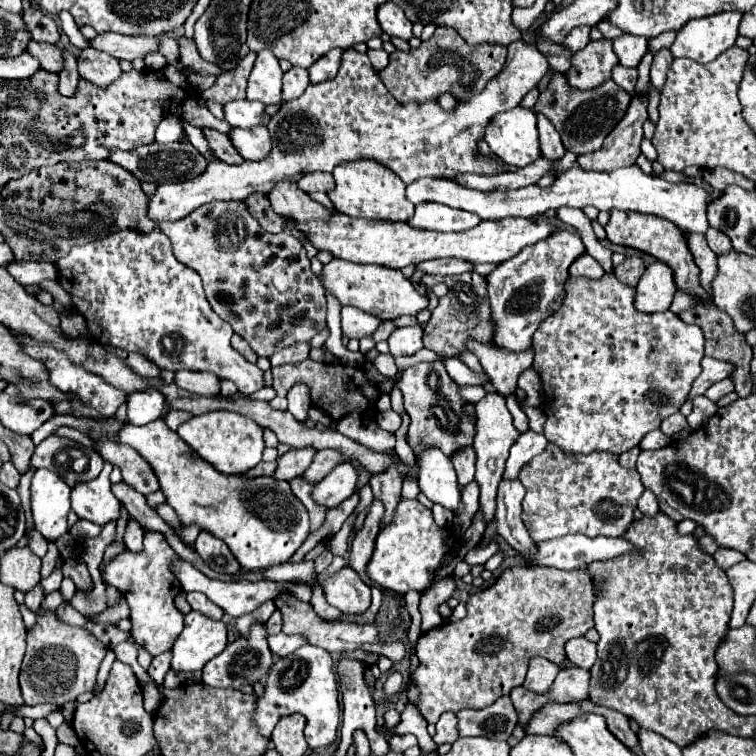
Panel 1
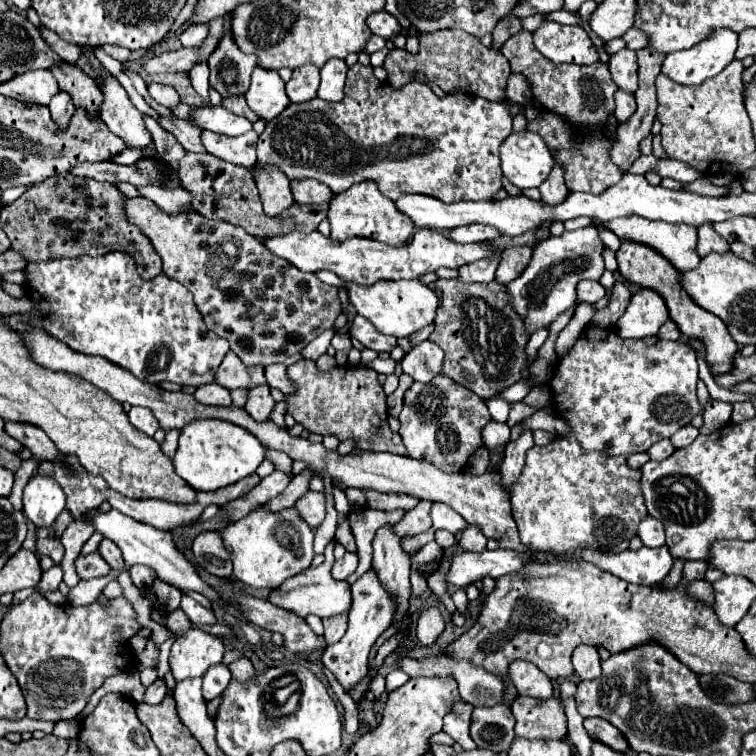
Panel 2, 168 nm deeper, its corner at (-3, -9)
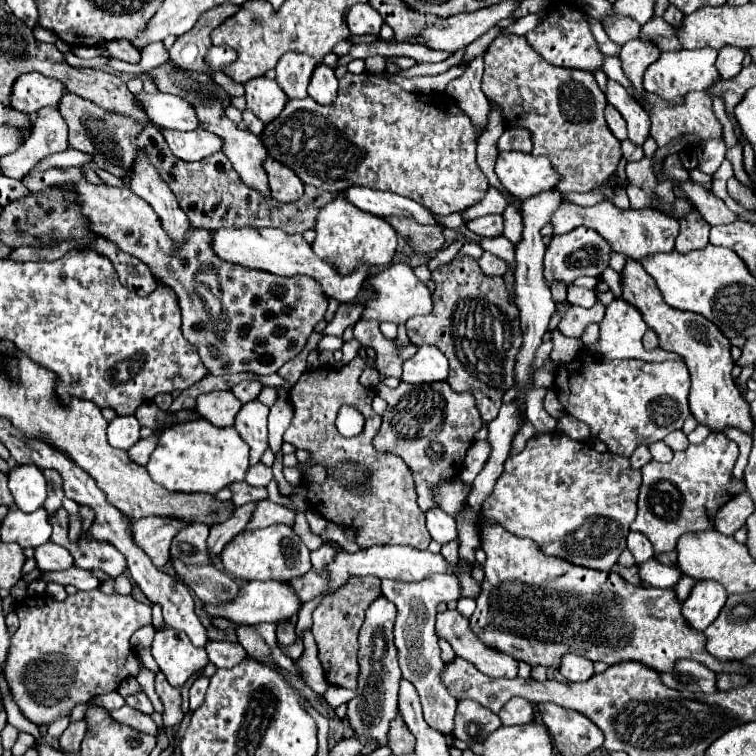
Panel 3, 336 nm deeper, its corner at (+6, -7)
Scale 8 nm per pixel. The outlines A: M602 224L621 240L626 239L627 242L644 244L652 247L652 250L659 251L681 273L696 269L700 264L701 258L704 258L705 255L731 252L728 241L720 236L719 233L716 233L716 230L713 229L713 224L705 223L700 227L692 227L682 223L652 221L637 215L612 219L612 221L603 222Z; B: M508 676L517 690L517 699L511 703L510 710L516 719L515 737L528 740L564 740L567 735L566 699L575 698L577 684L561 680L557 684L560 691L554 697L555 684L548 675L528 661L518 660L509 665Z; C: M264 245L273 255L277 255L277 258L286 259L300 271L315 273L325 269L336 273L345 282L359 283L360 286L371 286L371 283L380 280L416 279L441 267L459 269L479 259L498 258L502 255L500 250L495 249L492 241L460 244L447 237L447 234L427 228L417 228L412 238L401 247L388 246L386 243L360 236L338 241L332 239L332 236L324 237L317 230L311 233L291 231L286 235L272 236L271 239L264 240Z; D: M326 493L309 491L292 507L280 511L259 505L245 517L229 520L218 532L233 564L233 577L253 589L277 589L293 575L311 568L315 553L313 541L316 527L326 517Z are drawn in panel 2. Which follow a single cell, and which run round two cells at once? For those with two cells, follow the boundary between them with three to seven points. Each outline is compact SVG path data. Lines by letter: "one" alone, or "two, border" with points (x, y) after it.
A: two, border (697, 227), (695, 248), (700, 258)
B: two, border (517, 696), (526, 695), (542, 699), (550, 696), (553, 697)
C: one
D: two, border (294, 505), (298, 514), (314, 530)

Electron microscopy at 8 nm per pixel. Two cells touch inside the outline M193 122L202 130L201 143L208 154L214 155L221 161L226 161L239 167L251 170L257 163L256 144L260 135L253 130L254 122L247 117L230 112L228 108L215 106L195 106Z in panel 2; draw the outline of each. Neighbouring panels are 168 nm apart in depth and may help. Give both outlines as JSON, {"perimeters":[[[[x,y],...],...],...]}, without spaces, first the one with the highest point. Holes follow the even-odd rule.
{"perimeters":[[[[195,106],[193,122],[201,130],[213,131],[219,135],[240,136],[253,130],[254,122],[247,117],[230,112],[228,108]]],[[[202,130],[201,143],[205,151],[217,159],[251,170],[257,163],[258,138],[260,135],[254,130],[240,136],[219,135]]]]}

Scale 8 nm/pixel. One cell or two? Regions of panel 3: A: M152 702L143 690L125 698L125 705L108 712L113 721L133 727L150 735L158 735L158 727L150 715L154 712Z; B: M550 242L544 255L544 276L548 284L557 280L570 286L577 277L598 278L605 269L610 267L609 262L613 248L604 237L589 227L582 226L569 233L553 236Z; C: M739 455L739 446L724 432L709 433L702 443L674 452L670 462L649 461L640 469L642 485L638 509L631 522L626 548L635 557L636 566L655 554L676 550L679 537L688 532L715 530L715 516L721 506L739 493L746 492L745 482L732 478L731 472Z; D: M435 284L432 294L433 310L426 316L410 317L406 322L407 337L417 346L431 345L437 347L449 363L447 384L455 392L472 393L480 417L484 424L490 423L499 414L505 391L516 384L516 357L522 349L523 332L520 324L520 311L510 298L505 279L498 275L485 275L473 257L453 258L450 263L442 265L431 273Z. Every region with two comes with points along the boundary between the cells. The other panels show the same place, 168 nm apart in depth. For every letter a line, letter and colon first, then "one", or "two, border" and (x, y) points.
A: two, border (125, 704), (137, 710), (149, 715)
B: one
C: two, border (630, 531), (640, 532), (651, 543), (655, 553)
D: one

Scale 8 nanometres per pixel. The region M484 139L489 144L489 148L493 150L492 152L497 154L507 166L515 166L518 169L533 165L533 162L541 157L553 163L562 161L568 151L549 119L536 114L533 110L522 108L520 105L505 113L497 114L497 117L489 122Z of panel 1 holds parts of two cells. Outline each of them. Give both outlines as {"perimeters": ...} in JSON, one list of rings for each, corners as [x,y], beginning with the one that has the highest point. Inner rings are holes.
{"perimeters":[[[[520,105],[497,114],[489,122],[484,139],[507,166],[525,169],[542,157],[537,115]]],[[[536,114],[538,119],[539,142],[542,158],[556,163],[562,161],[568,149],[562,144],[562,138],[555,130],[549,119]]]]}

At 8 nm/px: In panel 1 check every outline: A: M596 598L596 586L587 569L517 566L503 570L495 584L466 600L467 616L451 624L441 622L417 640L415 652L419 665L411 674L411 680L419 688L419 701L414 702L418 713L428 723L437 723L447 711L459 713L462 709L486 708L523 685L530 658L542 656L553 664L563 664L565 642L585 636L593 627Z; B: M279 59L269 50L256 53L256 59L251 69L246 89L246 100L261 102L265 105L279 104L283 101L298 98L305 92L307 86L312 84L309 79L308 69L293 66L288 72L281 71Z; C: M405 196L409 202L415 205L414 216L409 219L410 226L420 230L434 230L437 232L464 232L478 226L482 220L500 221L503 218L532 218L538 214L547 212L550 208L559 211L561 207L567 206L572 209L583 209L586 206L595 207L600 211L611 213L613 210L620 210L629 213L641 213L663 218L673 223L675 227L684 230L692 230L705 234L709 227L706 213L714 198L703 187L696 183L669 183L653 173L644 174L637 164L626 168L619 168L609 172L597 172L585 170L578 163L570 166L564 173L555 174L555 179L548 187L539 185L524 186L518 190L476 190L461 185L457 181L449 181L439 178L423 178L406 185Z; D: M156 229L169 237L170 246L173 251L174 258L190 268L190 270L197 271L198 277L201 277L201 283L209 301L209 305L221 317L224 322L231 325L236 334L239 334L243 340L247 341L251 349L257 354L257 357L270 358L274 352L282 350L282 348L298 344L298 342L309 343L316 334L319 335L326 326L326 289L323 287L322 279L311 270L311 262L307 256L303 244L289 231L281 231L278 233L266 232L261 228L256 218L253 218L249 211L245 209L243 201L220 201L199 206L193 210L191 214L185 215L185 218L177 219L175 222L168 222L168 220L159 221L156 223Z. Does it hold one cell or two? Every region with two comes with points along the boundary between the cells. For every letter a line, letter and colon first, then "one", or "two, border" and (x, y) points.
A: one
B: two, border (284, 73), (281, 76), (281, 98), (283, 100)
C: two, border (415, 205), (422, 202), (435, 202), (447, 205), (450, 208), (469, 211), (482, 219)
D: one

